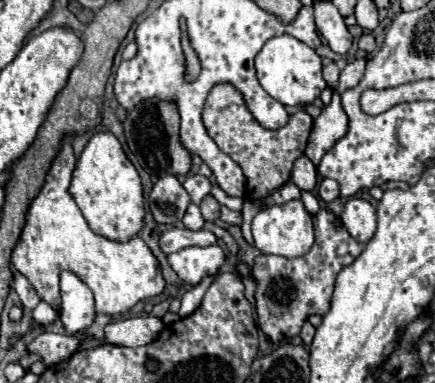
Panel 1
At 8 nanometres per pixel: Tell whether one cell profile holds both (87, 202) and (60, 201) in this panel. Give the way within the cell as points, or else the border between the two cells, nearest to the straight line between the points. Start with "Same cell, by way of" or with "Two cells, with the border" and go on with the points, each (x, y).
Two cells, with the border (77, 159), (68, 193), (76, 202), (78, 209), (82, 212), (92, 231), (108, 239), (123, 242), (139, 235)

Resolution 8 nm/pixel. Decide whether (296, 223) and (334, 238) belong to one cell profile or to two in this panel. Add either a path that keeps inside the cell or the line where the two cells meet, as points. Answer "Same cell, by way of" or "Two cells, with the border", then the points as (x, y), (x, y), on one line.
Two cells, with the border (262, 254), (282, 256), (288, 259), (295, 259), (296, 257), (306, 255), (315, 241), (313, 217)

